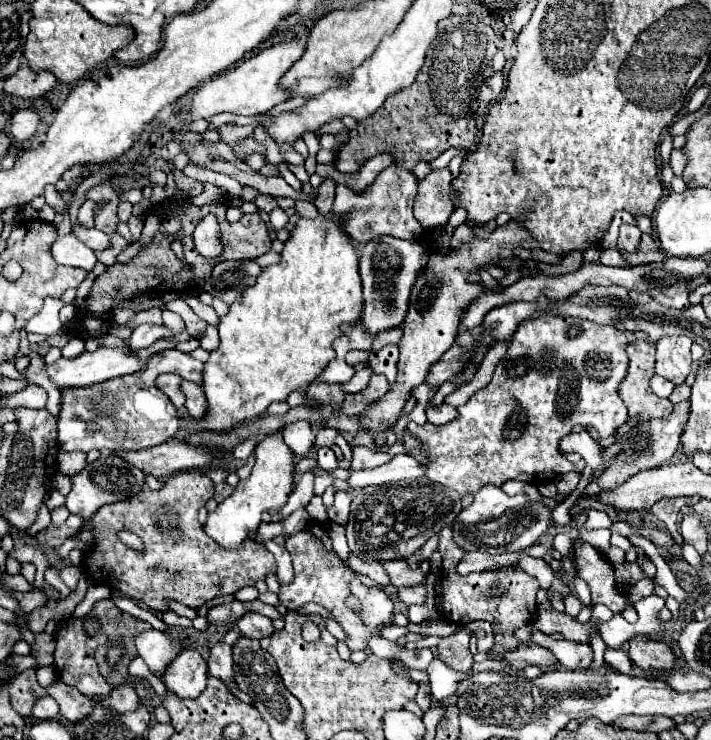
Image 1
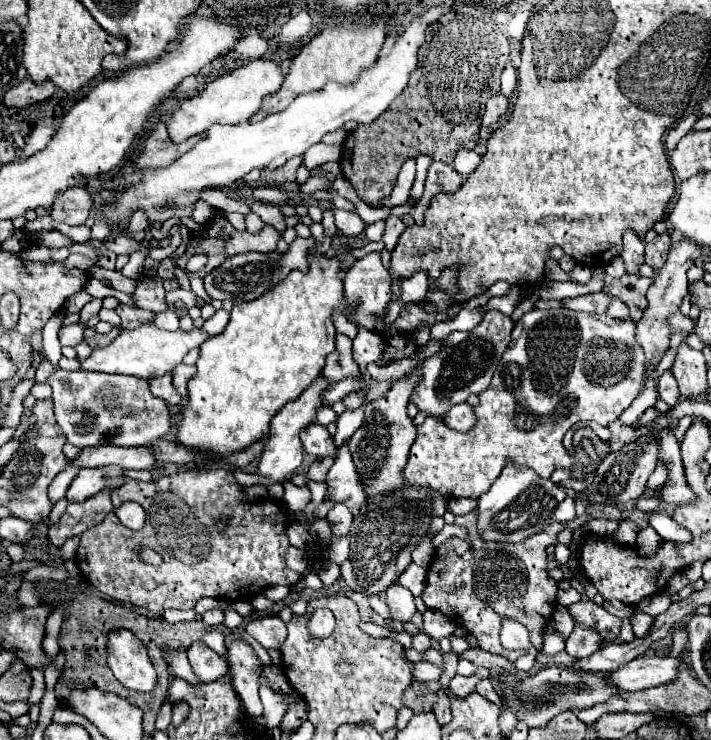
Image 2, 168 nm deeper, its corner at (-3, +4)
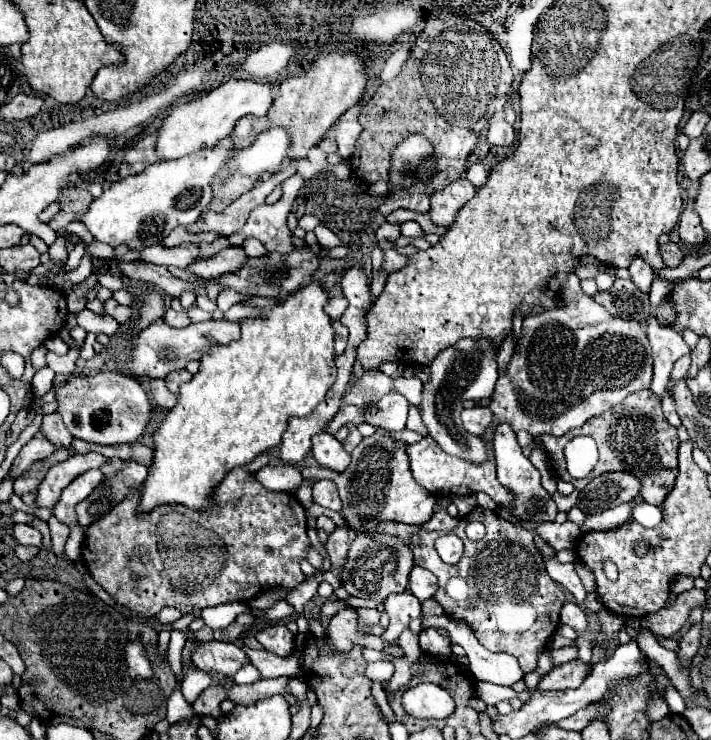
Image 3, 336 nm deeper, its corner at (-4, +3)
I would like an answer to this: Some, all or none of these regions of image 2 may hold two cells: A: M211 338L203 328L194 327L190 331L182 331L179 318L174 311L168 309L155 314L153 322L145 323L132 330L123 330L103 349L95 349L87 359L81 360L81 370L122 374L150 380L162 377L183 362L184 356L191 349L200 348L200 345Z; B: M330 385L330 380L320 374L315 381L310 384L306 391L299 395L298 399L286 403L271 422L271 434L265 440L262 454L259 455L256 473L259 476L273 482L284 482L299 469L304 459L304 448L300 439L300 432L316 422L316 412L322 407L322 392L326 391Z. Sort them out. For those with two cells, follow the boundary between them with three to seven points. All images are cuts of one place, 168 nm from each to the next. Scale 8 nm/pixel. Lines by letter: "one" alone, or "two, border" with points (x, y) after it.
A: two, border (153, 322), (156, 326), (166, 330), (176, 330), (180, 327)
B: one

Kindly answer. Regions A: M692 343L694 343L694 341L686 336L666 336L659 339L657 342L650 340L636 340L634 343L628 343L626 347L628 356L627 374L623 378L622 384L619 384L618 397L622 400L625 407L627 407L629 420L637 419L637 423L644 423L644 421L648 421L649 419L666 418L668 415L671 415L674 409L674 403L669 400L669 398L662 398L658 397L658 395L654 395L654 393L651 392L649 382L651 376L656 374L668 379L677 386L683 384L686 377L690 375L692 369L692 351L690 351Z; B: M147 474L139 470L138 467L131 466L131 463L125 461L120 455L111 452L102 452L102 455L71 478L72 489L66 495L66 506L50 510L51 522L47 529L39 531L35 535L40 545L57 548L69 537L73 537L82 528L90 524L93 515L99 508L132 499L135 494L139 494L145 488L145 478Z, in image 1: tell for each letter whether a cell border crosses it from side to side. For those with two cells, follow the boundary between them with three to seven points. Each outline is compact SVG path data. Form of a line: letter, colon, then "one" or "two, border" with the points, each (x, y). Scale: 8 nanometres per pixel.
A: two, border (656, 342), (654, 365), (656, 373)
B: two, border (66, 506), (76, 514), (86, 525)

